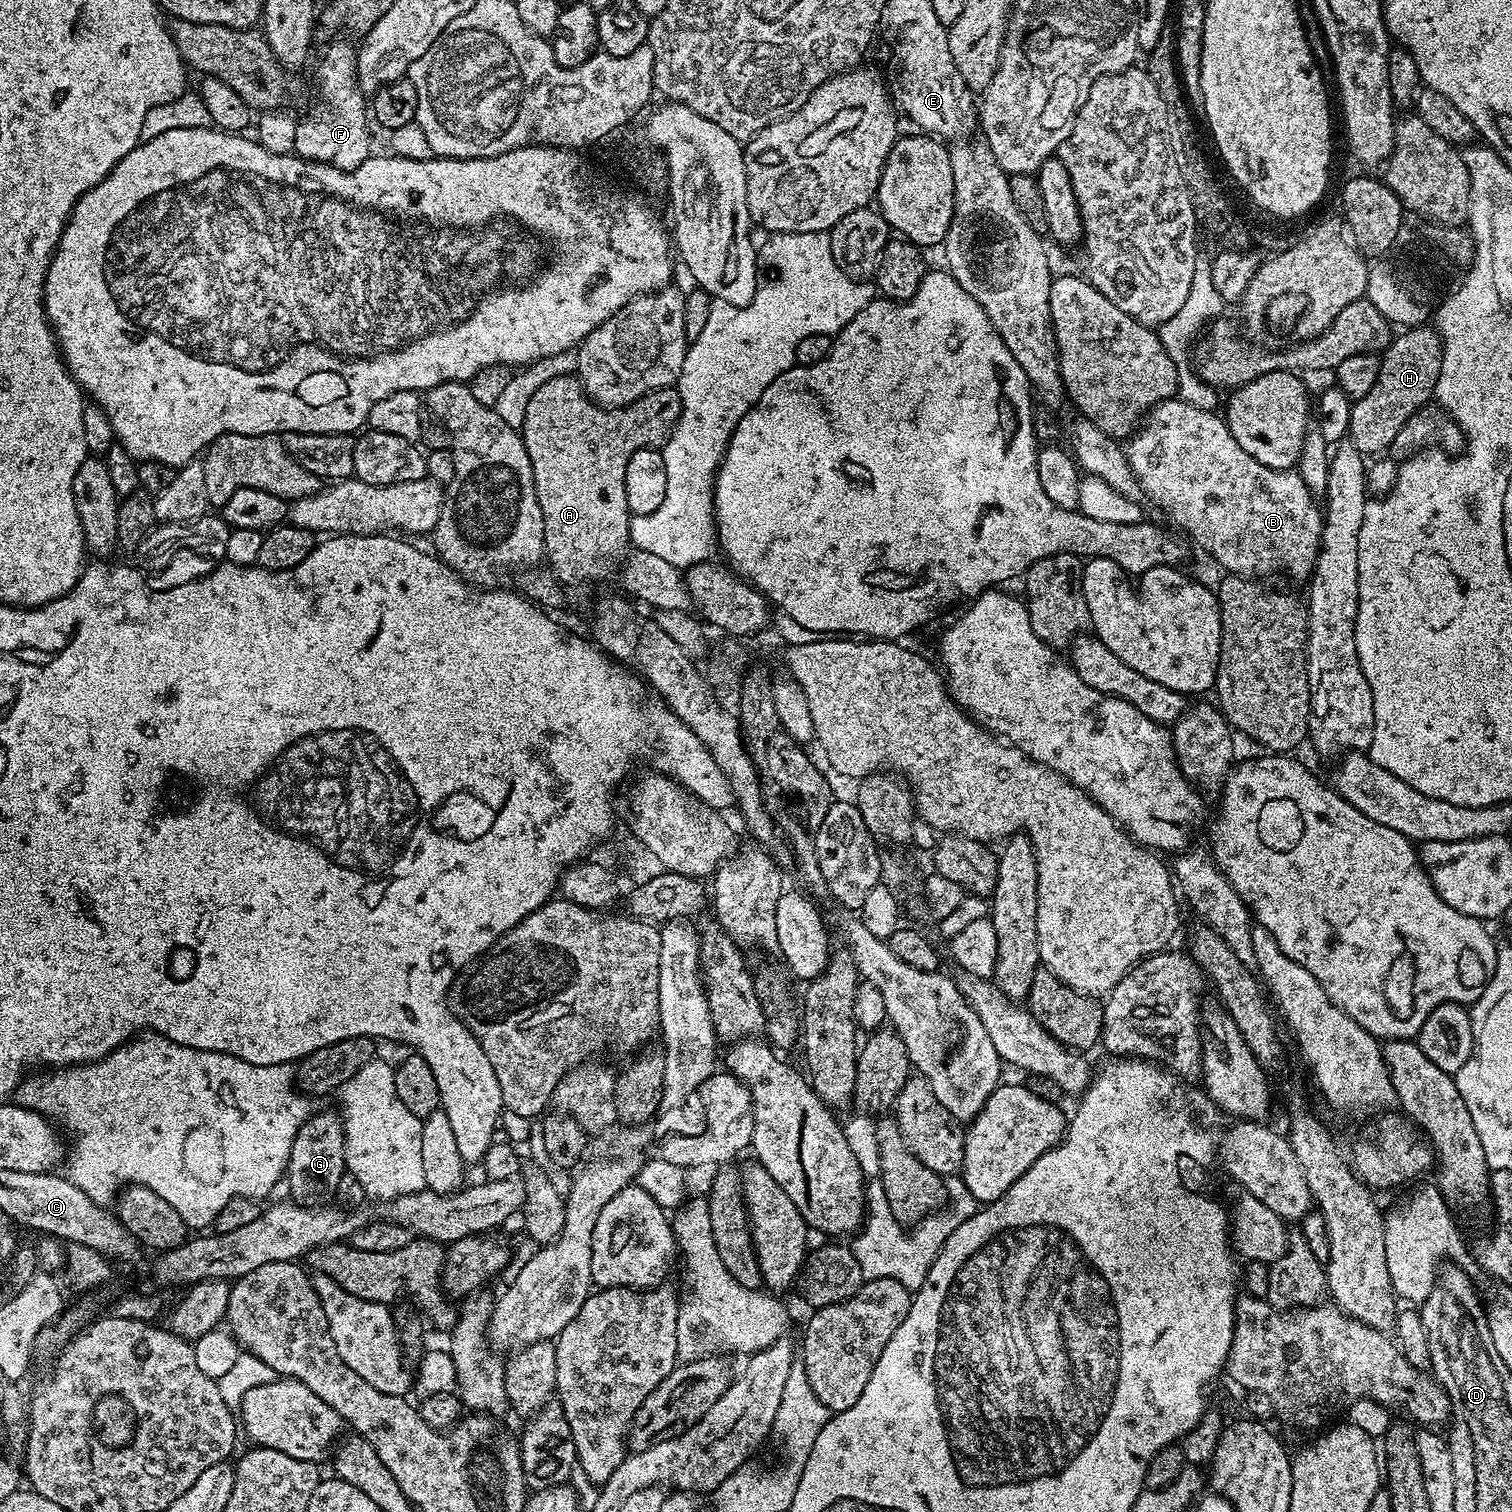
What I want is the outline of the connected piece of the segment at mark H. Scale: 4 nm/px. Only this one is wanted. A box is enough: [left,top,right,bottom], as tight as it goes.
[1347,326,1444,458]

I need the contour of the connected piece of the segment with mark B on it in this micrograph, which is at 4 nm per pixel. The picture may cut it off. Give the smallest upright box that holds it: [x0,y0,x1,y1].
[1123,398,1324,582]

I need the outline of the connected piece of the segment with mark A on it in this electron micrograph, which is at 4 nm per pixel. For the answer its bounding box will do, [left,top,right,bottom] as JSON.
[522,375,681,585]

